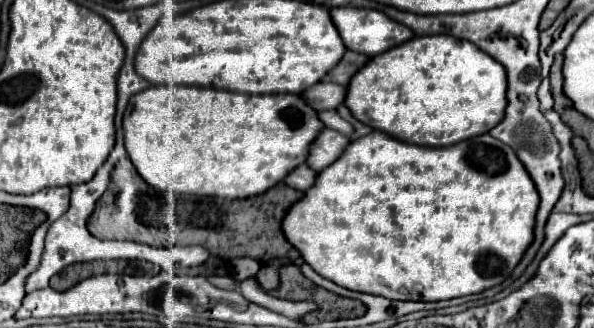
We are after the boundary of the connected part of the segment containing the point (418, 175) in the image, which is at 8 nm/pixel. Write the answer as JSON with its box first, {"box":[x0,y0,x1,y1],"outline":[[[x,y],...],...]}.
{"box":[284,130,540,302],"outline":[[[380,130],[370,132],[368,136],[362,136],[360,140],[350,142],[350,146],[344,150],[344,154],[324,168],[316,184],[310,188],[310,192],[292,206],[292,210],[284,218],[284,234],[288,242],[300,250],[302,258],[324,278],[358,292],[378,294],[390,300],[422,300],[422,302],[436,302],[436,300],[450,300],[458,296],[478,294],[482,290],[488,290],[492,286],[502,284],[512,270],[522,260],[524,252],[528,250],[528,244],[532,244],[532,232],[536,224],[536,208],[540,204],[540,196],[536,192],[536,186],[532,178],[528,176],[524,164],[518,160],[512,148],[508,144],[492,138],[490,134],[474,136],[470,140],[458,142],[448,148],[428,148],[428,146],[416,146],[402,140],[392,138],[390,134],[384,134]]]}

